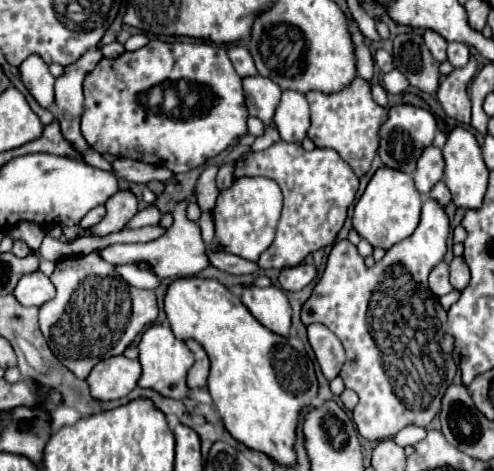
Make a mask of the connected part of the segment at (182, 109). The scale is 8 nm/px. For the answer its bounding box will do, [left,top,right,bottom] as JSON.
[84,40,248,174]

